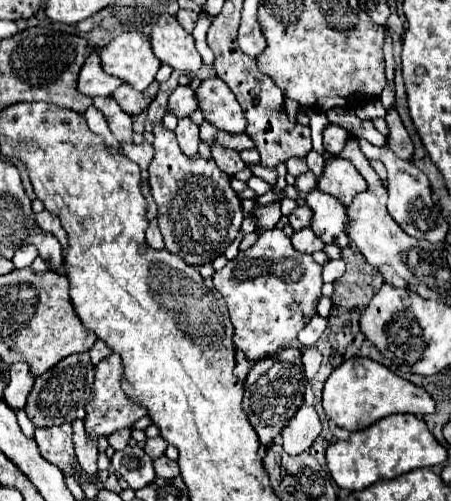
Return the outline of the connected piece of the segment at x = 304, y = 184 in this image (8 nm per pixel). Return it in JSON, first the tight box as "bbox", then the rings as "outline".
{"bbox":[295,171,317,193],"outline":[[[307,171],[307,173],[303,173],[303,175],[297,177],[295,187],[297,187],[301,193],[305,193],[305,191],[309,191],[311,187],[317,187],[317,177],[315,177],[311,171]]]}

